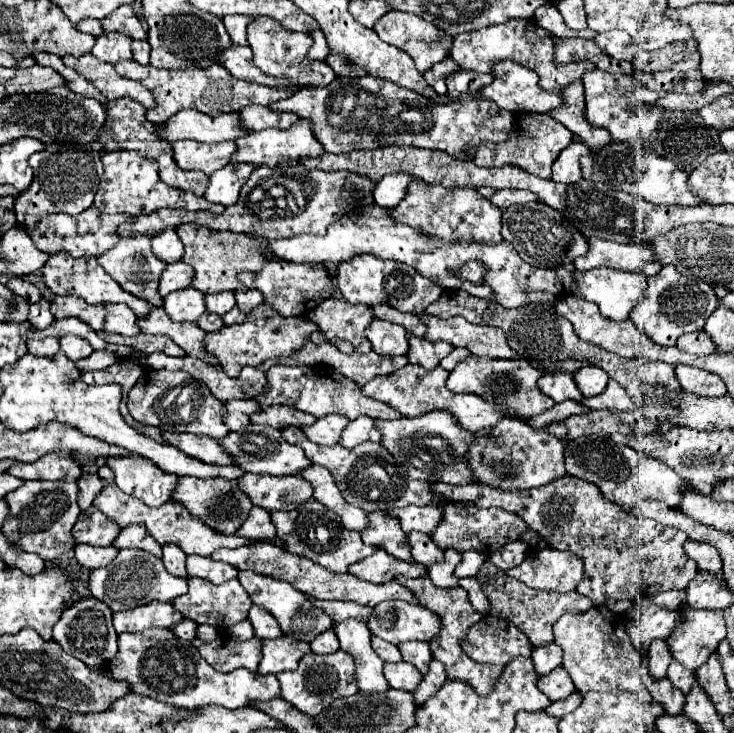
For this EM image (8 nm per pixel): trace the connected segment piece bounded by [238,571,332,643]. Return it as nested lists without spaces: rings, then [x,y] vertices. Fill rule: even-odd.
[[[240,571],[238,579],[240,579],[242,587],[246,589],[246,593],[250,595],[250,599],[276,617],[284,635],[310,643],[316,635],[320,635],[322,631],[332,627],[332,619],[328,619],[328,615],[324,615],[324,611],[320,611],[318,607],[312,607],[308,597],[302,591],[296,591],[290,583],[284,583],[284,581],[278,581],[272,577],[264,577],[254,571]]]

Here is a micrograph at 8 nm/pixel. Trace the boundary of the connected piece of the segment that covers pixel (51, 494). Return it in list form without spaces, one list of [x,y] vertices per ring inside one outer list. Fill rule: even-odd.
[[[26,481],[20,489],[6,495],[10,505],[10,515],[4,521],[2,533],[12,539],[20,549],[40,555],[44,561],[54,561],[60,555],[74,549],[76,541],[72,537],[72,527],[80,515],[76,503],[78,487],[76,483],[64,481]]]

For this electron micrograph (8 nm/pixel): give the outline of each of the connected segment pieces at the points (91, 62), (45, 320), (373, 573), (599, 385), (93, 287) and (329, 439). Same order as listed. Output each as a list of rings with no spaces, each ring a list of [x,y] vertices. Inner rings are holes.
[[[86,53],[82,57],[66,55],[66,57],[62,57],[62,61],[68,67],[76,69],[80,75],[84,75],[84,79],[90,81],[108,101],[118,99],[118,97],[130,97],[130,99],[142,103],[146,109],[154,107],[152,93],[148,89],[144,89],[142,83],[136,83],[136,81],[116,75],[114,65],[96,61],[92,53]]]
[[[42,297],[38,303],[30,305],[30,317],[28,321],[32,323],[32,327],[36,329],[44,329],[54,321],[54,315],[50,313],[50,302],[45,297]]]
[[[378,549],[374,555],[354,563],[348,571],[368,583],[388,583],[388,581],[396,579],[396,575],[422,577],[428,573],[428,567],[424,567],[422,563],[416,563],[416,561],[412,561],[412,563],[400,561],[392,555],[388,555],[384,549]]]
[[[586,365],[574,373],[574,381],[576,381],[578,389],[582,391],[582,395],[590,397],[590,395],[600,395],[604,391],[604,387],[608,383],[608,375],[604,375],[604,371],[600,371],[600,367]]]
[[[56,253],[50,255],[48,263],[44,265],[44,283],[52,289],[52,293],[56,295],[78,295],[82,297],[86,303],[94,303],[94,305],[104,305],[104,303],[124,303],[128,305],[136,315],[148,315],[148,311],[152,309],[150,303],[144,303],[142,299],[136,299],[134,295],[128,295],[122,287],[118,287],[118,283],[98,265],[96,257],[80,257],[74,259],[68,253]]]
[[[326,415],[322,419],[318,419],[314,425],[310,427],[302,427],[304,435],[318,443],[318,445],[326,445],[326,447],[332,447],[340,441],[340,435],[342,435],[342,429],[348,425],[350,419],[346,419],[344,415]]]

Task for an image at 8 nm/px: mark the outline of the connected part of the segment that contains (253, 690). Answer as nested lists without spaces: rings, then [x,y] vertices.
[[[152,627],[142,633],[122,633],[118,637],[118,653],[110,663],[110,671],[114,679],[128,681],[134,693],[148,695],[176,707],[202,707],[214,703],[228,709],[238,709],[280,697],[280,687],[274,673],[260,675],[248,669],[220,673],[200,657],[190,641],[176,639],[172,629],[160,627]]]

